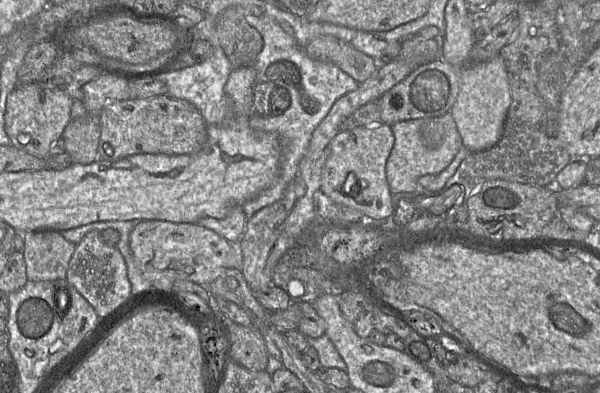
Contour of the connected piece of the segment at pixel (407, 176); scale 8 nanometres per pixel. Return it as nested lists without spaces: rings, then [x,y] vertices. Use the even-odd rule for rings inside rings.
[[[448,112],[443,116],[433,118],[436,122],[436,130],[442,136],[438,147],[427,148],[421,141],[420,130],[423,119],[414,119],[394,123],[391,129],[394,135],[394,146],[386,163],[386,179],[392,194],[394,211],[400,199],[410,199],[414,202],[416,196],[426,192],[436,192],[444,187],[459,165],[470,152],[463,147],[461,136],[453,116]],[[427,175],[435,175],[434,182],[427,188],[419,184],[419,178]]]

